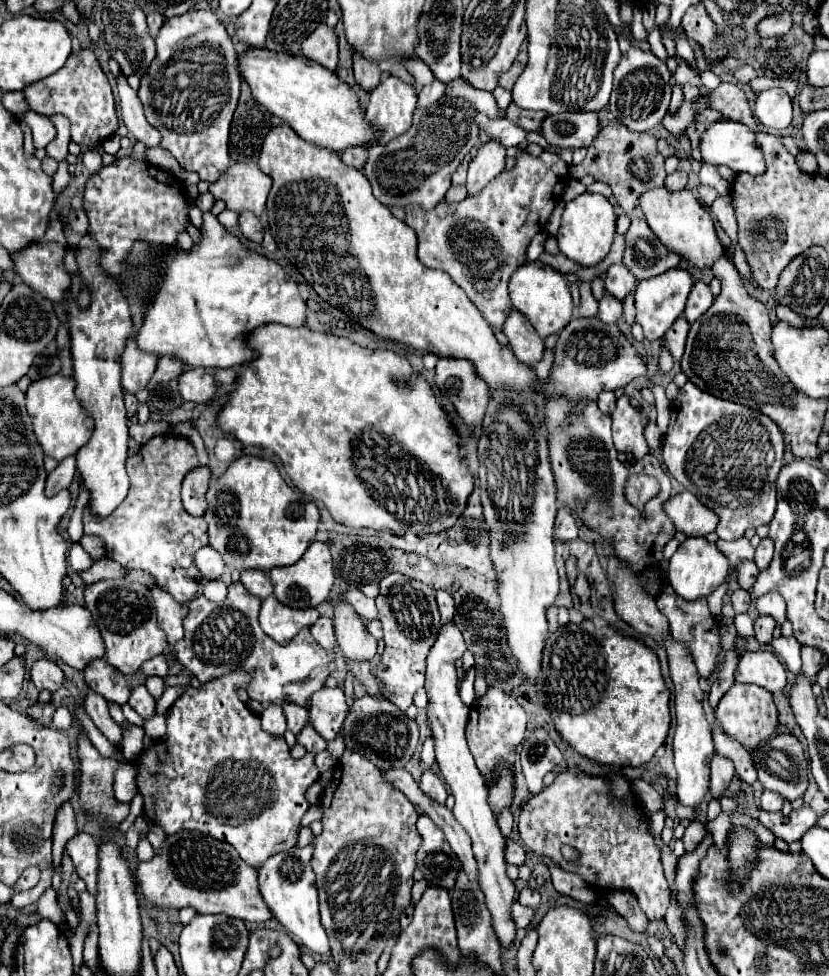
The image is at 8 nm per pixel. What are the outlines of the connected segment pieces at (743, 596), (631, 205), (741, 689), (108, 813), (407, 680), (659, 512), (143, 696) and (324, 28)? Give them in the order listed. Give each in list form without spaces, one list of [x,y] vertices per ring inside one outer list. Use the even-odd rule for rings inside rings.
[[[736,589],[730,599],[732,599],[732,605],[734,605],[736,613],[746,613],[750,603],[752,603],[752,595],[748,591],[744,591],[744,589]]]
[[[612,121],[602,127],[594,145],[588,147],[584,161],[580,165],[574,165],[574,179],[580,179],[590,173],[594,175],[594,179],[608,183],[614,191],[618,207],[630,215],[638,207],[638,193],[642,193],[642,189],[664,185],[664,157],[658,153],[656,141],[658,139],[650,133],[634,133],[626,129],[626,125]]]
[[[734,683],[728,689],[728,693],[720,699],[716,709],[716,719],[732,739],[740,741],[746,749],[754,749],[754,745],[758,745],[762,739],[772,737],[776,733],[778,711],[772,701],[772,695],[766,689],[746,683]]]
[[[82,733],[82,737],[80,737],[78,755],[80,755],[80,769],[82,769],[82,783],[78,787],[78,797],[80,797],[82,809],[86,813],[90,813],[100,823],[106,823],[106,825],[122,823],[128,817],[128,805],[118,803],[114,799],[114,789],[112,789],[112,779],[114,779],[114,771],[118,767],[118,761],[116,759],[104,759],[98,753],[98,749],[90,743],[86,733]]]
[[[390,573],[380,583],[380,595],[376,597],[376,605],[384,627],[386,649],[374,675],[380,681],[380,693],[396,707],[406,711],[412,705],[414,693],[424,687],[426,657],[442,629],[434,589],[402,573]]]
[[[564,395],[550,397],[544,403],[544,425],[548,429],[548,451],[550,463],[554,471],[554,481],[558,487],[558,503],[568,505],[574,513],[578,513],[580,521],[602,537],[610,537],[616,549],[616,555],[624,559],[634,571],[642,571],[644,567],[656,567],[666,575],[668,561],[662,557],[664,545],[676,535],[676,527],[664,511],[664,503],[670,499],[670,477],[664,473],[660,461],[650,453],[634,465],[624,465],[616,459],[616,449],[612,443],[612,419],[610,415],[598,409],[598,403],[586,401],[580,409],[582,417],[574,423],[568,423],[570,407],[574,403]],[[646,473],[660,481],[662,489],[656,497],[652,497],[646,505],[646,519],[640,517],[640,511],[628,503],[624,495],[624,483],[630,475]],[[584,497],[594,513],[584,513]]]
[[[134,687],[128,705],[130,705],[142,719],[150,719],[152,715],[156,715],[156,699],[148,693],[146,687]]]
[[[326,23],[318,25],[318,29],[302,43],[302,55],[320,61],[320,65],[326,65],[326,69],[334,71],[338,63],[338,35],[332,27]]]

